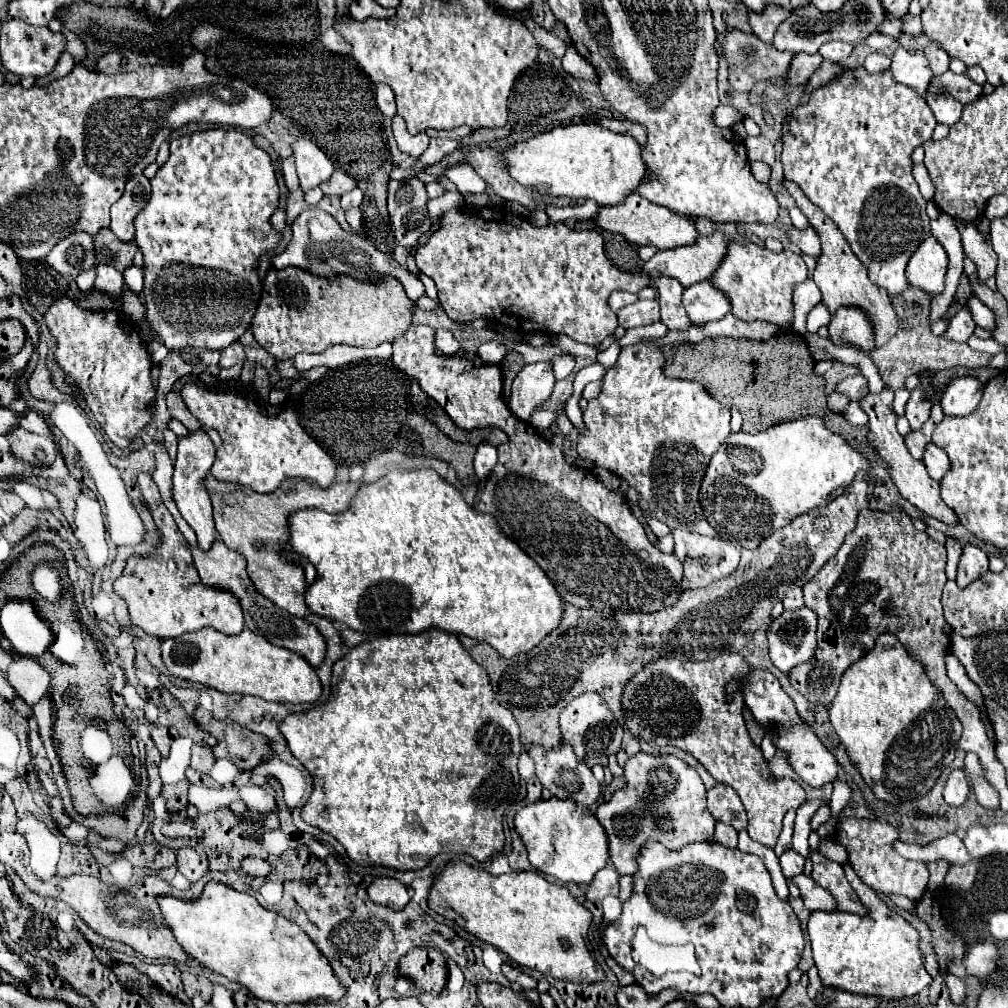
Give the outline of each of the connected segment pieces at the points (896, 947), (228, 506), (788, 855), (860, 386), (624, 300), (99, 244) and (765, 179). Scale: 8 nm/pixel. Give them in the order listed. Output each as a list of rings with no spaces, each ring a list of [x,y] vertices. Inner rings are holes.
[[[843,864],[845,868],[845,878],[847,882],[853,886],[855,894],[859,896],[861,904],[867,906],[867,914],[859,916],[859,914],[847,914],[847,912],[815,912],[809,918],[809,938],[811,938],[811,946],[813,946],[813,960],[815,966],[819,968],[819,976],[821,982],[825,986],[835,986],[853,994],[863,994],[863,996],[875,996],[881,1000],[899,1000],[899,998],[909,998],[919,994],[923,988],[927,988],[931,984],[931,976],[927,974],[925,966],[923,966],[923,956],[919,950],[919,932],[901,916],[897,914],[893,908],[889,908],[879,896],[875,896],[871,892],[871,888],[867,888],[853,872],[853,868],[849,864]]]
[[[211,474],[205,478],[207,492],[213,504],[213,522],[215,528],[225,542],[225,546],[233,552],[239,552],[247,560],[247,572],[255,584],[255,588],[273,600],[279,608],[287,610],[295,616],[305,616],[305,570],[299,562],[287,560],[283,554],[291,550],[289,544],[289,518],[297,510],[305,508],[319,508],[325,512],[345,512],[351,508],[353,498],[357,496],[363,480],[345,482],[345,484],[331,484],[329,488],[321,488],[309,480],[285,480],[281,488],[273,494],[257,494],[251,488],[237,484],[237,482],[223,482],[213,478]],[[259,546],[259,548],[257,548]]]
[[[785,850],[785,852],[779,856],[779,862],[781,862],[781,870],[783,870],[785,878],[791,878],[791,876],[797,876],[797,874],[803,872],[805,858],[799,856],[799,854],[793,852],[793,850]]]
[[[857,374],[853,378],[845,378],[839,386],[837,386],[837,392],[843,392],[849,396],[849,400],[859,400],[859,398],[865,398],[869,388],[867,388],[867,380],[865,376]]]
[[[615,290],[611,296],[609,296],[609,306],[613,312],[617,312],[621,306],[627,306],[627,304],[633,304],[637,300],[637,294],[631,294],[631,292],[625,292],[625,290]]]
[[[101,228],[95,238],[95,260],[97,264],[111,264],[119,272],[123,272],[127,266],[131,266],[131,260],[137,252],[135,242],[123,242],[119,240],[109,228]]]
[[[751,162],[751,172],[753,172],[757,182],[769,184],[769,178],[771,178],[771,166],[769,164],[765,164],[765,162]]]

